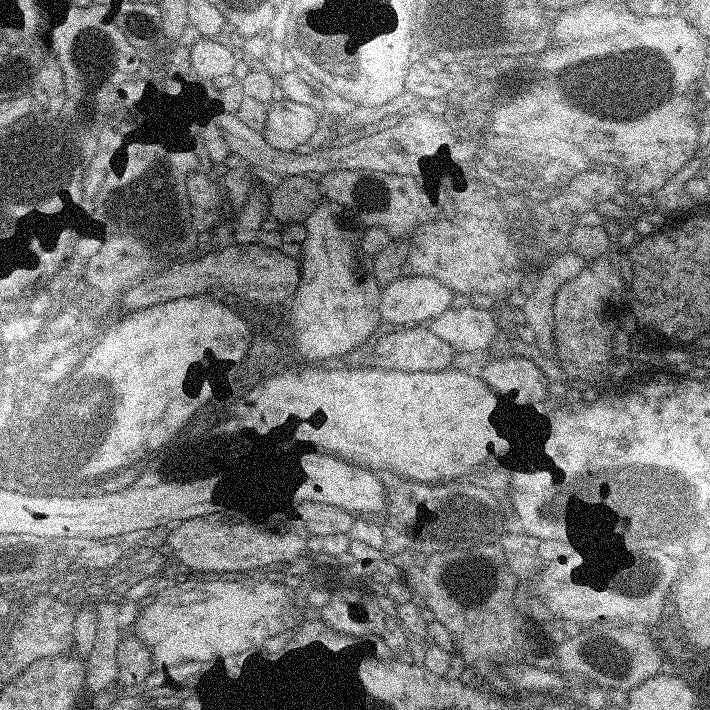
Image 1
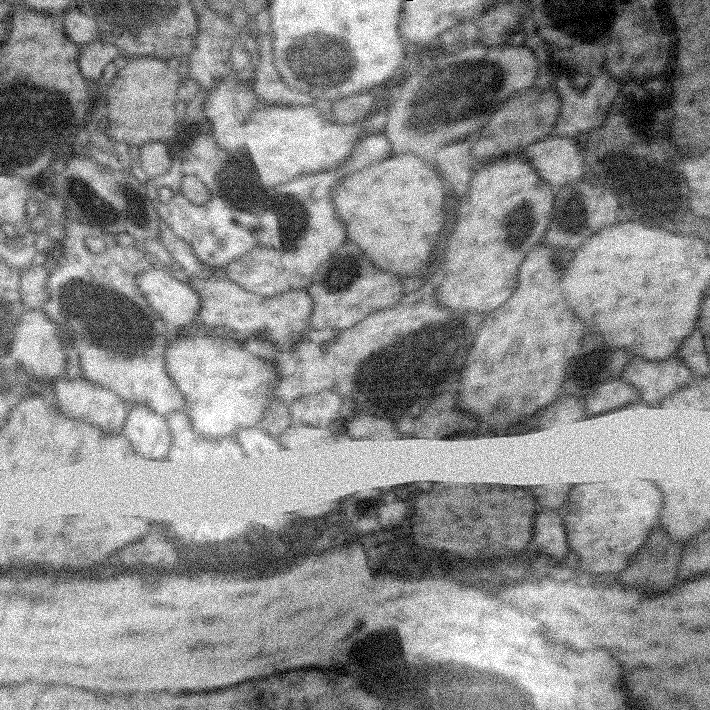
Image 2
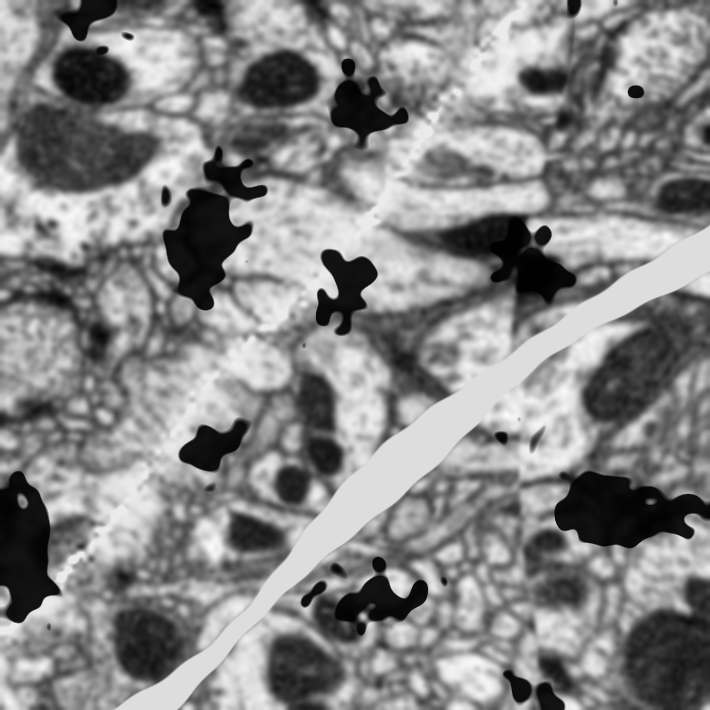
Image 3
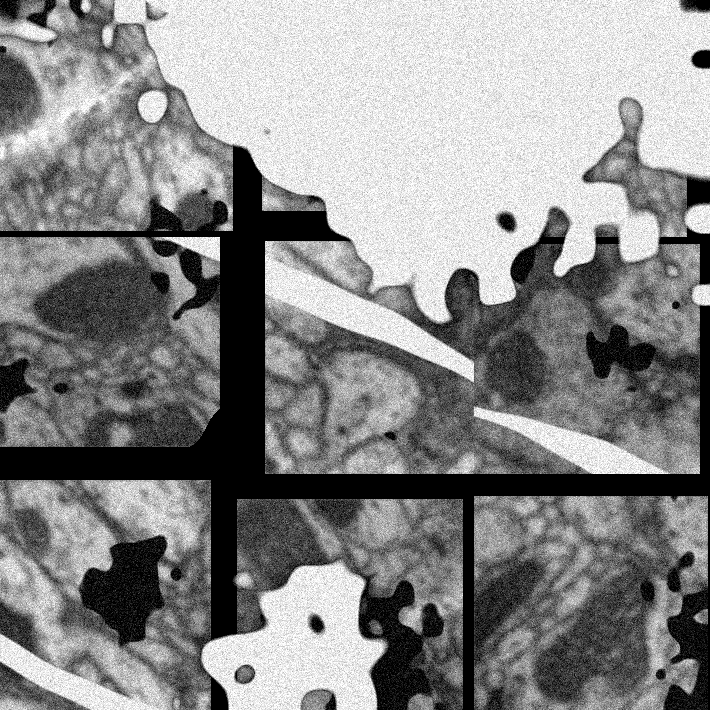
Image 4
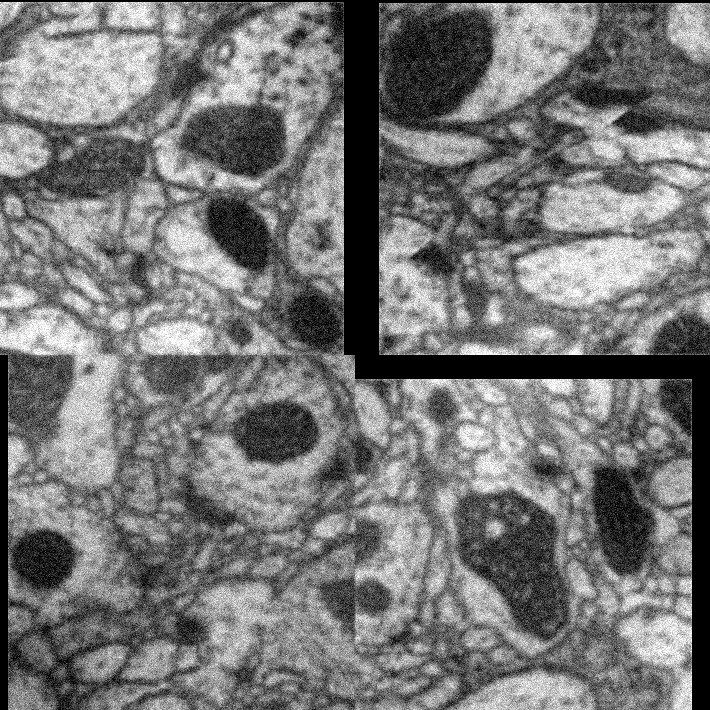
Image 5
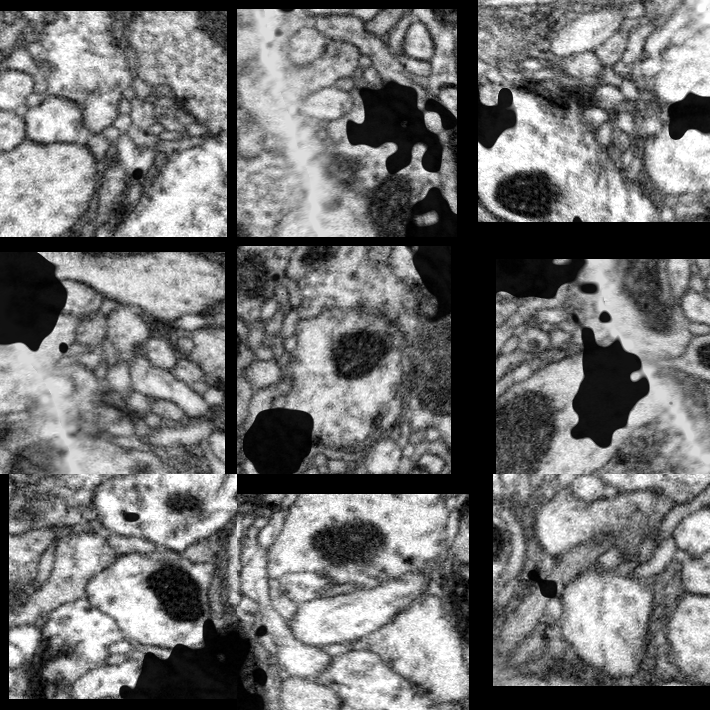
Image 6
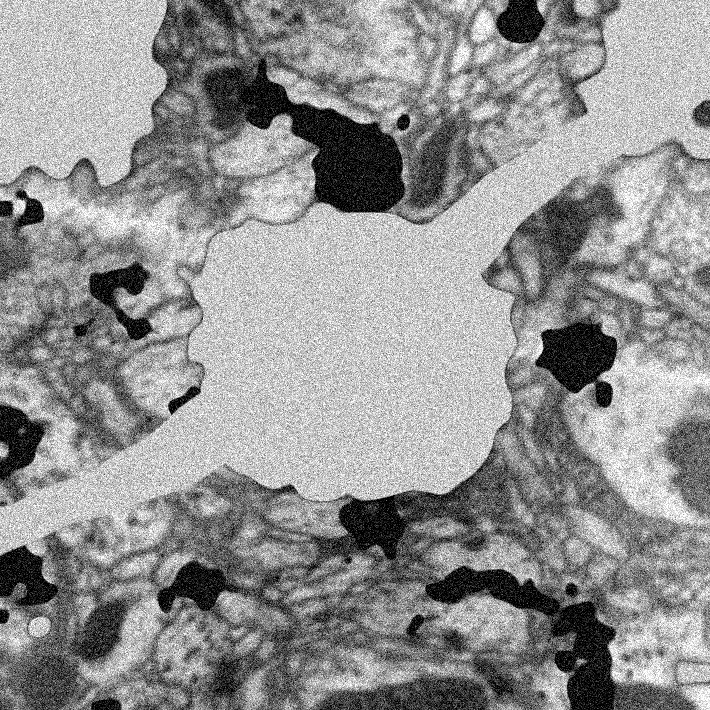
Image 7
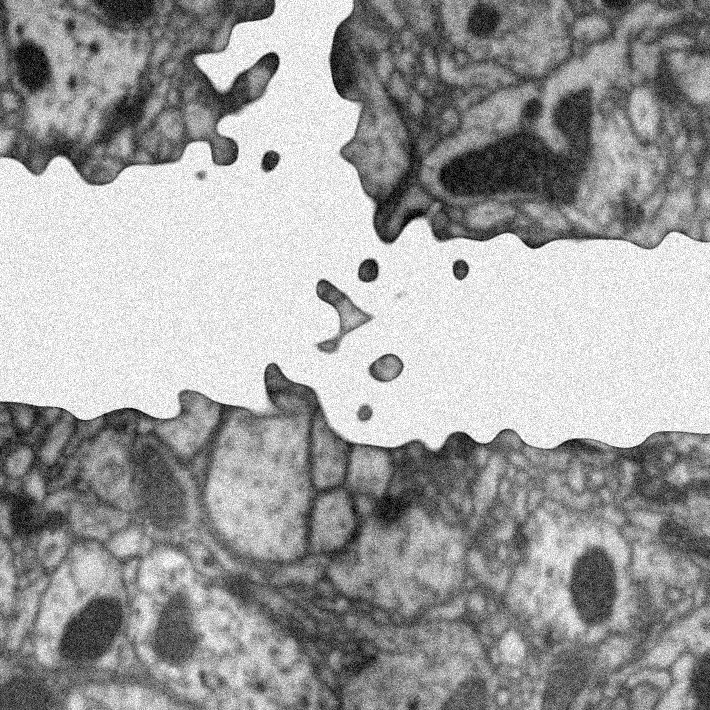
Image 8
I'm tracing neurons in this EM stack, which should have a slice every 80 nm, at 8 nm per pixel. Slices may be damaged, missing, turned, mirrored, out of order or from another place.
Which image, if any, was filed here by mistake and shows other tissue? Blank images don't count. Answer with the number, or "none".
2

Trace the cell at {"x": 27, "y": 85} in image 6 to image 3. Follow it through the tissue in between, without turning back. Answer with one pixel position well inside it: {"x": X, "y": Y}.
{"x": 220, "y": 312}

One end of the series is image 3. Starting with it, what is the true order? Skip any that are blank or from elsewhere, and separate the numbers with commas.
3, 1, 4, 5, 8, 6, 7

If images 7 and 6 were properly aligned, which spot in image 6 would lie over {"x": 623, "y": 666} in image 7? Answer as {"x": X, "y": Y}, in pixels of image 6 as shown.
{"x": 566, "y": 152}

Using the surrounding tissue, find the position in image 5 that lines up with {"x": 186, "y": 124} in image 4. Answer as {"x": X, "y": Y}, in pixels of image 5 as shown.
{"x": 127, "y": 597}

